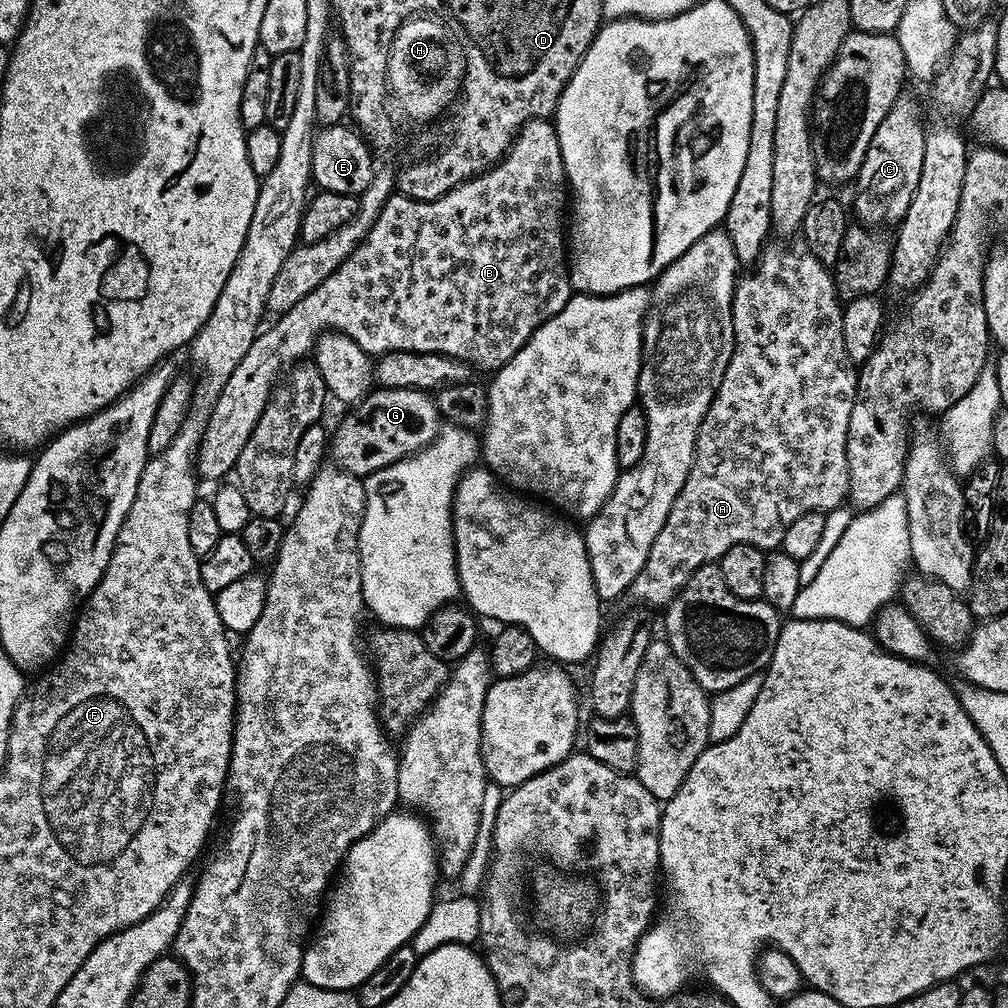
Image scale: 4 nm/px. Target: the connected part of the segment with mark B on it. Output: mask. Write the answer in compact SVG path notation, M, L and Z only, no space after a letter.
M545 118L524 125L496 174L498 195L507 194L508 184L528 180L529 190L540 200L476 200L475 179L465 180L436 200L412 200L403 194L385 199L374 226L348 260L326 282L306 294L302 302L283 313L273 328L265 327L226 379L200 442L201 481L223 481L223 476L235 469L242 446L250 442L250 434L254 434L262 410L266 410L272 389L285 371L284 364L303 361L325 330L344 333L363 352L376 358L385 352L436 352L465 361L473 369L495 370L510 362L534 330L566 306L574 289L566 263L566 181L555 123Z

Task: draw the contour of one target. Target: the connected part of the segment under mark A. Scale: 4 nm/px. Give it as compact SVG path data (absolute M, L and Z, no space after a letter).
M797 242L793 248L772 248L765 247L760 253L760 259L756 261L751 270L739 277L734 290L734 298L732 299L732 317L734 318L734 354L730 358L730 366L726 366L726 374L722 378L722 382L718 386L718 390L714 394L714 402L710 402L710 410L706 410L706 418L702 422L702 426L698 430L698 438L696 439L696 449L694 450L694 462L690 474L686 478L686 482L682 486L682 490L678 494L678 498L674 498L674 506L670 506L670 514L666 518L666 522L662 526L662 530L658 534L658 538L654 538L654 546L650 546L650 558L646 558L646 566L642 566L642 570L638 574L638 578L634 578L634 582L628 587L627 595L633 596L640 604L649 604L652 608L663 609L671 604L672 599L680 593L686 586L686 582L690 582L690 578L702 566L719 561L722 554L726 554L726 550L730 550L730 546L738 546L739 544L749 544L750 546L758 546L765 550L779 549L782 542L782 534L786 534L786 529L794 526L794 522L798 522L798 518L802 518L802 514L807 512L823 512L828 513L832 508L841 507L845 503L848 496L848 463L846 462L846 442L848 441L848 431L850 430L850 410L854 410L854 402L856 401L856 378L858 375L857 365L852 363L850 354L846 354L846 342L842 342L842 314L844 309L840 295L836 293L836 278L831 267L823 264L803 242Z

